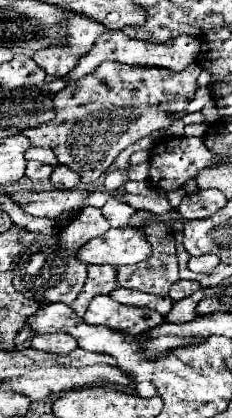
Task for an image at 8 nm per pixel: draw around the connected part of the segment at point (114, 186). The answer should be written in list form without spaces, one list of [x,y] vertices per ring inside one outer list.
[[[112,170],[112,172],[108,172],[108,174],[106,174],[104,188],[106,188],[108,192],[116,192],[122,184],[124,184],[124,176],[122,176],[122,172],[120,172],[120,170]]]

